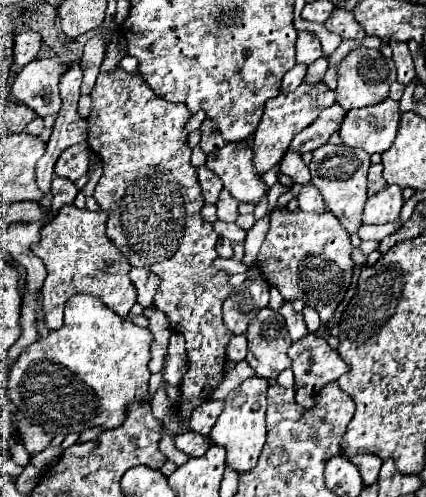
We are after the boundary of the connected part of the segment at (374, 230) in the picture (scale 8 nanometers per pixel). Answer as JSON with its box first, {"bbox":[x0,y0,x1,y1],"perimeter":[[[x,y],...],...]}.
{"bbox":[358,220,402,240],"perimeter":[[[402,220],[392,222],[392,224],[382,224],[382,226],[362,226],[358,230],[358,236],[362,240],[382,240],[386,236],[390,236],[392,232],[396,232],[402,226]]]}

